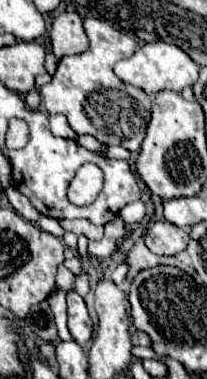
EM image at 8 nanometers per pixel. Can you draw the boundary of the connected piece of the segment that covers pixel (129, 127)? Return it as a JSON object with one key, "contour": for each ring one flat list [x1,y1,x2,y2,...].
{"contour":[[87,16,83,20,83,27,90,39,90,47,80,55,68,55,58,61,52,81,40,87,44,109,50,115,66,115,70,127,78,135,92,135,100,143,122,145,134,153,140,149,146,135,152,101,142,89,120,81,112,67,116,61,134,53,137,39,132,31,120,29,104,18]]}

